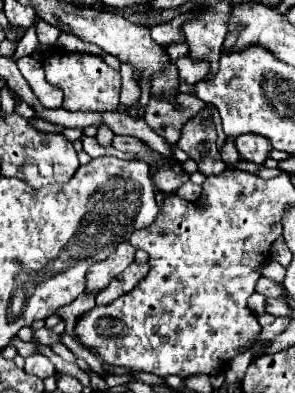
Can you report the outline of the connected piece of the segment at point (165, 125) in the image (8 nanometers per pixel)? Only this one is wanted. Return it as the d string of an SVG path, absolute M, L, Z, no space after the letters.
M179 94L175 102L169 102L165 96L151 96L145 106L143 120L169 144L177 144L183 124L193 118L203 106L205 104L193 94Z

